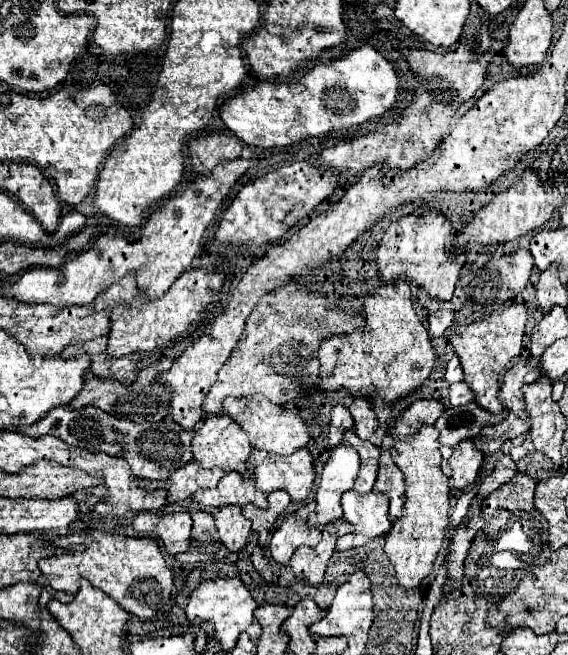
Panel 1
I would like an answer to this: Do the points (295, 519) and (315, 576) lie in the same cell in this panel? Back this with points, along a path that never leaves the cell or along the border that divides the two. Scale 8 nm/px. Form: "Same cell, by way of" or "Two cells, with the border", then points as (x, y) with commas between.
Two cells, with the border (289, 565), (294, 552), (298, 548), (302, 546), (314, 547), (320, 542), (322, 528)

